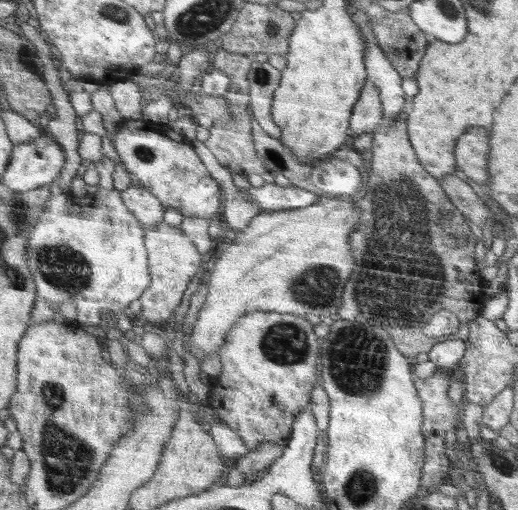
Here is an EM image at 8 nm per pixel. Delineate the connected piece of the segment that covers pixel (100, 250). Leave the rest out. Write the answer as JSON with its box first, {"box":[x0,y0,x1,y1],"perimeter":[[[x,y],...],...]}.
{"box":[26,186,153,325],"perimeter":[[[100,186],[98,192],[84,197],[68,193],[54,195],[47,202],[41,222],[32,228],[27,249],[26,258],[35,281],[38,282],[39,294],[55,305],[70,301],[77,303],[77,324],[106,325],[102,320],[104,311],[113,311],[116,315],[128,312],[130,304],[141,300],[153,281],[149,250],[144,244],[147,234],[144,234],[142,223],[117,189],[108,190]]]}

